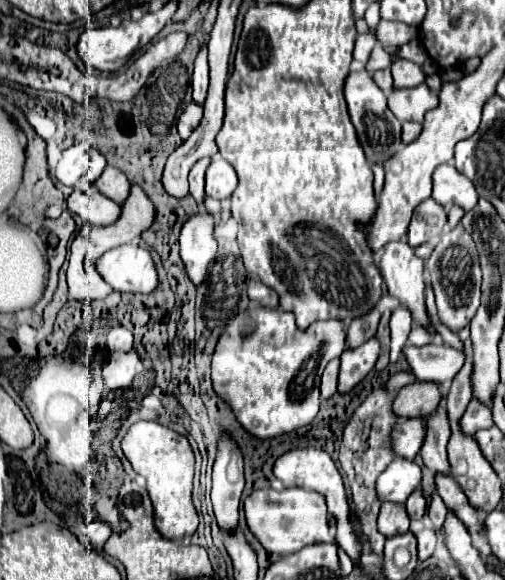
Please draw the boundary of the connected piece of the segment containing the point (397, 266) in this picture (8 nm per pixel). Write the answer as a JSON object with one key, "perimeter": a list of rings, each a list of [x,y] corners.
{"perimeter":[[[406,240],[390,242],[384,246],[384,254],[380,256],[380,274],[384,278],[384,284],[388,288],[388,294],[394,296],[400,306],[408,308],[412,312],[414,324],[428,328],[432,336],[438,336],[436,330],[430,330],[430,318],[426,312],[426,298],[424,298],[424,278],[422,278],[422,260],[414,254],[414,250],[408,246]]]}

